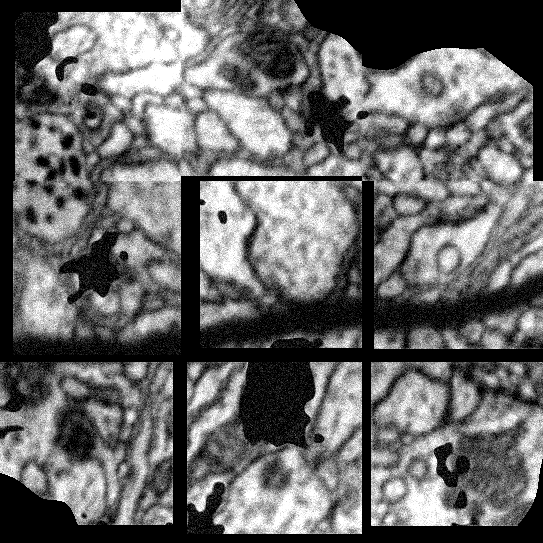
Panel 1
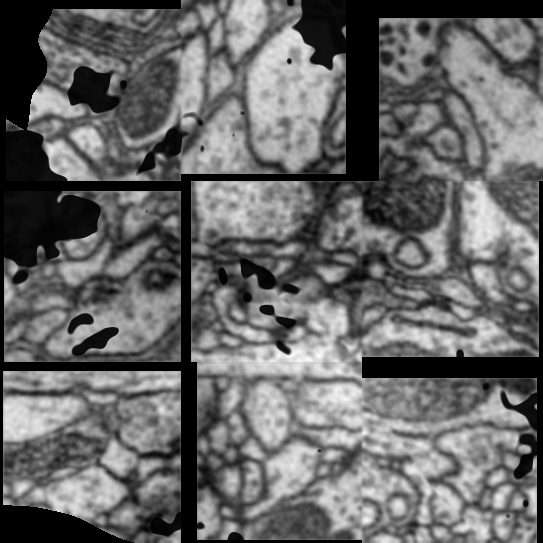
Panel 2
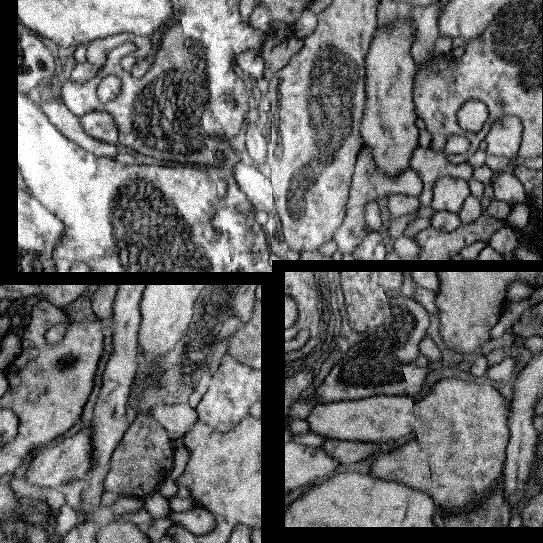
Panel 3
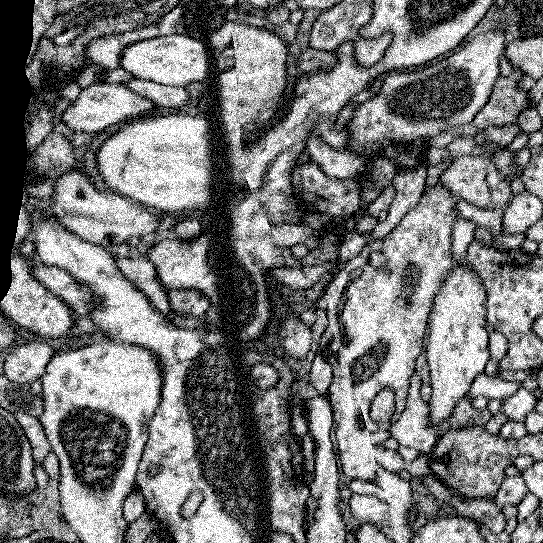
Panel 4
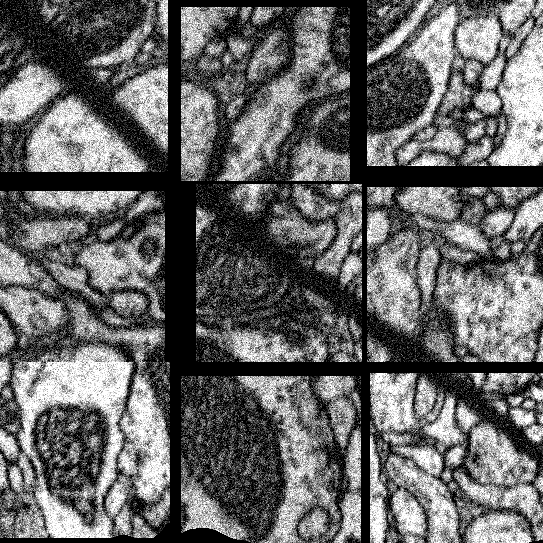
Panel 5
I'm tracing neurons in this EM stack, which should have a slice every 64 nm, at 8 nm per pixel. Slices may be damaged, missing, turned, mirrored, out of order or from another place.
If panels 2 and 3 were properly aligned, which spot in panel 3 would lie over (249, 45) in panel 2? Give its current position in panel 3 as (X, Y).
(327, 473)

